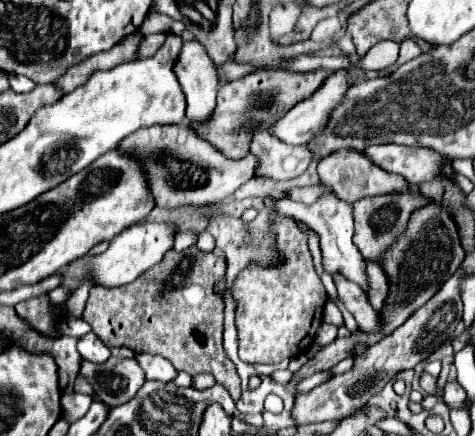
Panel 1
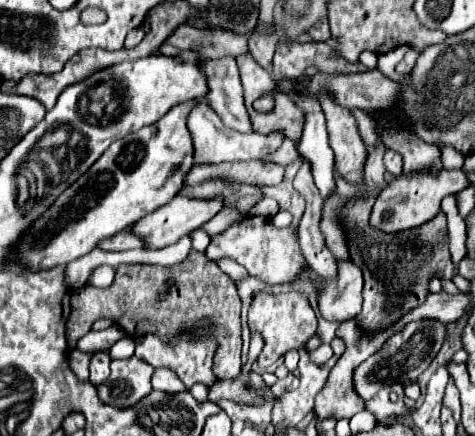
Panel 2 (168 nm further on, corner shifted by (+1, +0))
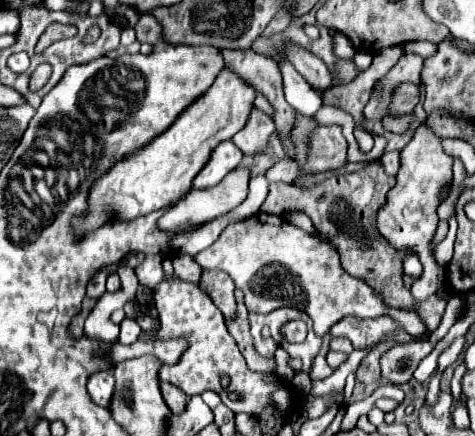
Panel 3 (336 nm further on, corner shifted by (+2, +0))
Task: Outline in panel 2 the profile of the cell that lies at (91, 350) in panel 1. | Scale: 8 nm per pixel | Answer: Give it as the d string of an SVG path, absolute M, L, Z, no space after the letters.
M96 351L90 359L90 383L98 385L110 375L110 355L108 351Z

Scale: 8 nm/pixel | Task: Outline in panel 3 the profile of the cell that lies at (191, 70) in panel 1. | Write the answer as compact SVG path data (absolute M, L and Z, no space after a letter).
M231 141L219 143L209 163L193 179L193 189L209 189L217 185L231 169L235 169L241 163L241 159L243 159L243 153Z

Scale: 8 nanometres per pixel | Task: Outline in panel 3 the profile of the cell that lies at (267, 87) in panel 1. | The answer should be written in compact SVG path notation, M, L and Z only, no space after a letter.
M401 83L397 91L393 93L391 111L393 113L411 113L413 107L419 103L419 85L413 83Z

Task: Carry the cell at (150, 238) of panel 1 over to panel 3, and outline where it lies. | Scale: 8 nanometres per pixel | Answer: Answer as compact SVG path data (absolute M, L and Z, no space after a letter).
M237 167L237 169L229 171L229 175L211 189L203 189L203 191L191 189L183 199L179 199L175 205L171 205L165 211L165 215L159 219L159 227L165 231L179 231L179 229L187 229L191 225L201 225L201 223L207 223L211 219L225 215L227 211L235 209L237 205L241 205L247 199L249 179L251 179L251 171L247 167Z

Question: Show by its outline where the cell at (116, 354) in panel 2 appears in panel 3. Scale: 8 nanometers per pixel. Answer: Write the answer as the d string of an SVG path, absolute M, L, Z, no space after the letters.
M123 319L119 327L121 327L119 341L121 341L123 345L131 345L133 341L137 341L137 337L139 337L139 333L141 333L141 327L137 325L135 319Z

